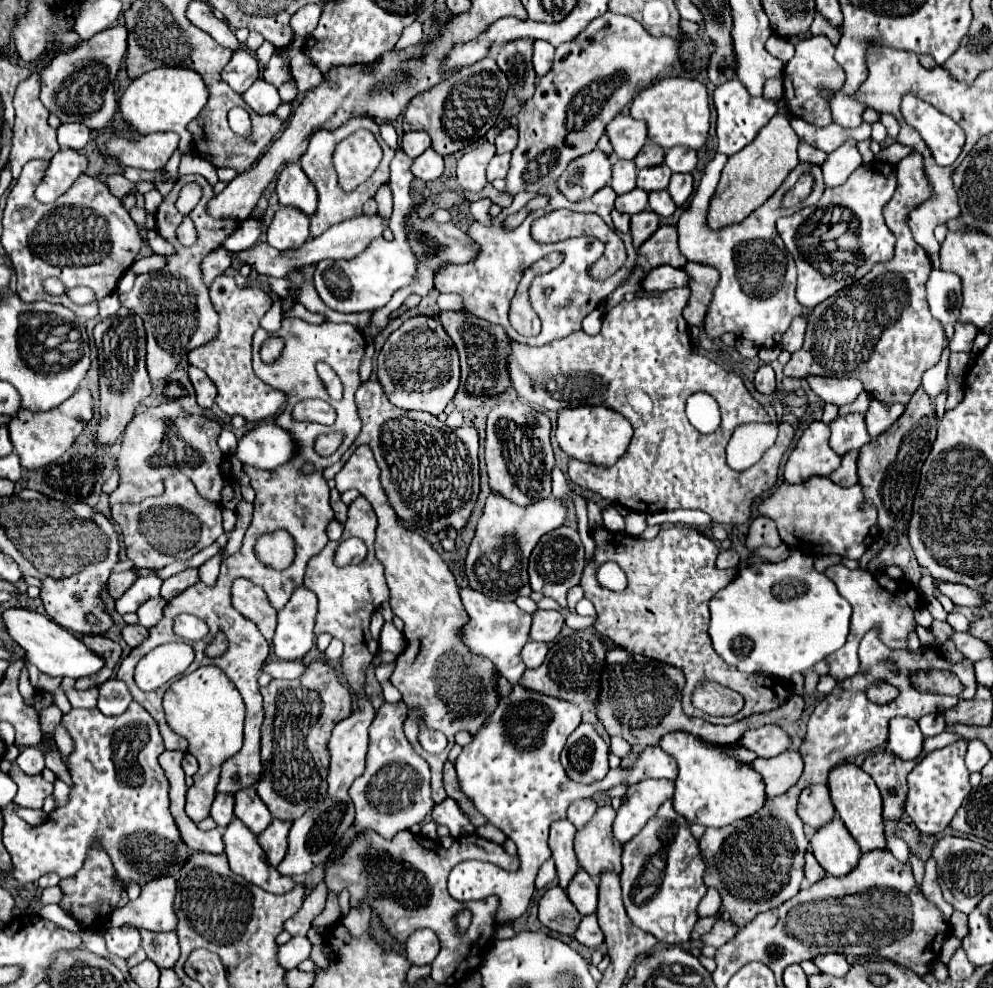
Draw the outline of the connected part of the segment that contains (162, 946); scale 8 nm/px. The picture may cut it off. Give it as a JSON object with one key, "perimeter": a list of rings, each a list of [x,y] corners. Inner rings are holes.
{"perimeter":[[[176,932],[168,934],[156,934],[156,946],[142,946],[148,954],[148,958],[158,966],[158,968],[172,968],[176,960],[180,958],[180,946],[178,946],[178,936]]]}

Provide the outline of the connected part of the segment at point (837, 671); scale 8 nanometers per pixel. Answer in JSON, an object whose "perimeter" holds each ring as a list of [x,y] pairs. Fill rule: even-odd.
{"perimeter":[[[836,564],[830,566],[826,570],[826,576],[836,584],[838,592],[850,602],[852,606],[852,622],[850,622],[850,634],[846,644],[836,650],[834,654],[830,654],[826,660],[830,662],[830,674],[838,680],[854,676],[860,668],[860,658],[858,658],[858,644],[864,638],[864,634],[874,628],[874,626],[882,626],[882,642],[890,648],[890,650],[904,650],[908,648],[908,634],[916,630],[916,620],[914,614],[920,606],[924,606],[924,600],[920,602],[918,592],[908,590],[914,588],[910,584],[906,584],[906,590],[902,588],[902,580],[894,580],[890,578],[884,570],[850,570],[844,564]]]}

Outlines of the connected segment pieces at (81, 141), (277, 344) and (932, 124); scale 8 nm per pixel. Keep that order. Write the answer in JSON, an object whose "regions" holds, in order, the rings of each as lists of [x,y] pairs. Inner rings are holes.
{"regions":[[[[60,124],[58,128],[58,144],[60,148],[82,150],[90,140],[90,128],[84,124]]],[[[270,336],[270,338],[264,342],[262,352],[260,352],[260,354],[262,354],[262,362],[270,364],[270,362],[274,362],[276,358],[280,358],[282,348],[284,348],[284,340],[282,340],[282,338],[276,338],[276,336]]],[[[914,96],[904,98],[902,114],[906,122],[920,132],[940,166],[954,164],[964,146],[964,134],[958,124]]]]}

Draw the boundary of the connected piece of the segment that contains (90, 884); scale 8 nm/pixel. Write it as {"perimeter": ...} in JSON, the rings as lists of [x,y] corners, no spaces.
{"perimeter":[[[94,846],[94,850],[90,850],[86,858],[86,866],[82,866],[76,878],[60,880],[60,886],[64,890],[64,900],[60,902],[60,906],[72,918],[78,918],[82,926],[88,926],[88,928],[104,926],[102,918],[106,918],[106,914],[110,914],[118,906],[118,898],[122,892],[122,886],[114,882],[114,866],[110,866],[110,858],[100,846]]]}

